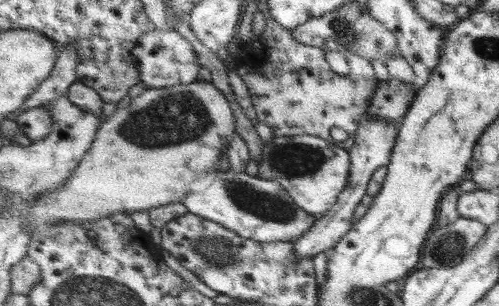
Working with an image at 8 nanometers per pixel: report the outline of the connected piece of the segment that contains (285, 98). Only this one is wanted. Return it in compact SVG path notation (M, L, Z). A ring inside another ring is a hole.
M274 16L267 19L267 26L261 35L253 34L251 43L243 42L238 34L227 51L239 60L237 73L250 90L258 118L269 124L277 136L312 134L337 143L331 136L331 130L337 126L349 134L346 141L337 144L347 150L354 148L361 123L368 117L378 84L381 83L369 59L335 40L327 41L325 47L299 43L295 32L275 20ZM327 51L337 51L347 58L350 66L347 76L333 72L327 62Z

